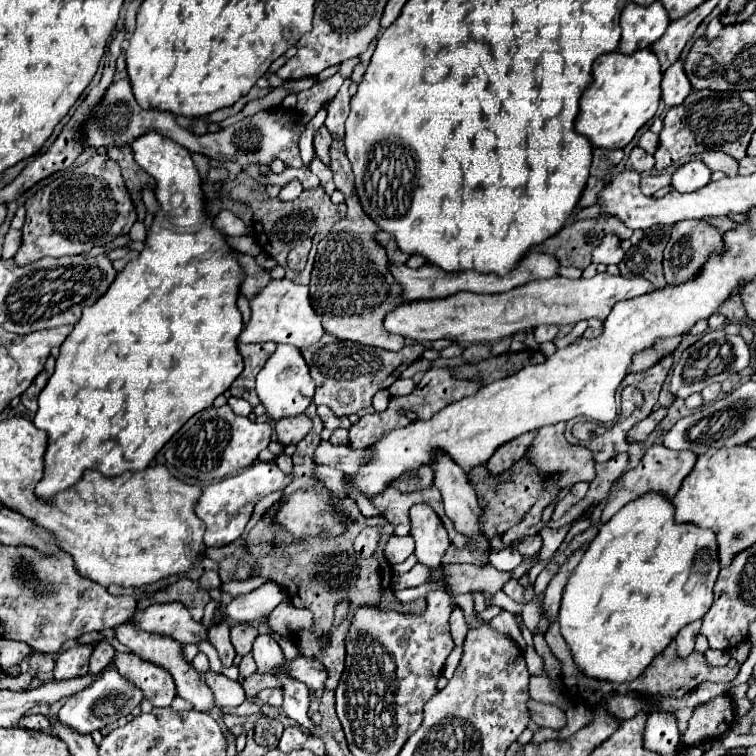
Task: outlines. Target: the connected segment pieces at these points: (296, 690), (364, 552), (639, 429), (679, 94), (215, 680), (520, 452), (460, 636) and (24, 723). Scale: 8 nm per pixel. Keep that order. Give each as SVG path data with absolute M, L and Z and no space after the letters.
M278 674L278 678L284 682L284 706L282 706L282 712L302 726L308 720L310 690L302 682L292 682L292 678L284 678L284 674Z
M364 528L364 530L358 534L358 538L354 540L354 550L356 550L360 556L364 556L364 558L374 556L374 552L376 552L376 548L378 548L378 542L380 542L380 536L382 536L380 528Z
M658 408L654 410L648 418L644 418L640 424L636 424L630 432L628 432L628 442L644 442L656 428L656 424L666 416L666 408Z
M678 60L666 70L662 78L662 100L666 102L668 108L680 106L690 92L692 92L692 86L684 74L682 60Z
M214 672L202 674L202 678L206 680L208 688L212 690L216 706L220 706L220 708L236 708L246 700L246 694L244 694L244 688L242 688L240 682L230 680L226 676L220 676L220 674L214 674Z
M526 432L526 434L518 436L518 438L514 438L512 442L500 446L500 448L492 454L492 458L486 462L486 464L488 464L488 466L486 466L488 474L498 476L498 474L502 474L504 470L510 470L512 464L518 462L518 460L526 454L526 450L528 450L528 446L530 446L530 442L532 442L534 436L536 436L536 432Z
M458 608L450 615L450 631L454 644L456 646L462 646L464 644L464 638L466 638L466 632L468 632L468 624L464 620L462 610L458 610Z
M30 714L30 716L22 716L22 718L18 720L18 726L20 726L20 728L26 728L26 730L46 732L46 730L48 730L48 720L46 720L46 716L42 716L42 714Z

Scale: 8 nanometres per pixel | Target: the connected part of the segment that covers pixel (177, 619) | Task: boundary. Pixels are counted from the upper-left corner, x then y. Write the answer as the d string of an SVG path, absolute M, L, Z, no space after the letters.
M180 602L152 604L146 610L136 610L132 622L142 630L178 638L182 644L200 644L202 640L208 640L208 630L200 622L194 622Z

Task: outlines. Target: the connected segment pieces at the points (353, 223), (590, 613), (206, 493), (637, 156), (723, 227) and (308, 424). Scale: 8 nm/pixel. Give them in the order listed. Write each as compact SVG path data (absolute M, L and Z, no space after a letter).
M332 142L330 158L330 170L334 174L336 188L346 196L348 212L340 222L330 228L328 236L318 242L318 254L310 282L312 306L322 316L322 326L328 334L342 340L354 340L366 346L398 352L404 348L404 338L388 334L382 322L390 310L406 302L402 298L402 286L394 280L390 272L386 250L376 242L376 232L380 230L378 224L372 222L362 210L354 188L354 174L344 154L342 142Z
M648 494L648 498L638 498L636 502L630 502L628 506L624 506L620 512L614 514L614 518L610 518L600 528L598 536L592 540L588 552L584 554L584 558L580 560L576 570L570 574L570 578L564 586L558 624L560 624L560 634L566 640L578 670L586 678L596 678L596 680L608 680L608 682L620 682L620 684L628 682L628 680L636 680L644 672L644 668L656 658L656 654L660 654L660 650L664 650L676 638L680 628L684 628L686 624L690 624L694 620L700 620L710 610L712 588L714 588L714 582L718 578L718 572L720 572L720 560L718 560L718 554L716 554L714 532L698 528L694 524L676 524L674 522L674 506L668 498L656 498L656 494Z
M258 462L254 466L250 466L248 470L226 478L222 482L210 484L202 490L200 498L194 504L194 512L196 516L204 522L206 532L204 532L204 544L208 548L220 548L220 546L228 546L234 540L240 538L240 534L246 528L246 522L252 516L252 510L256 506L256 502L280 488L286 488L292 482L292 474L284 474L274 462Z
M634 148L626 160L626 168L628 170L636 170L636 172L648 172L654 168L654 156L646 154L642 148Z
M722 216L722 218L704 218L704 222L708 222L710 226L714 226L714 228L718 228L720 230L720 234L724 236L728 230L732 230L736 224L728 218L728 216Z
M306 414L280 418L276 422L276 436L282 446L298 444L310 430L312 430L312 420Z

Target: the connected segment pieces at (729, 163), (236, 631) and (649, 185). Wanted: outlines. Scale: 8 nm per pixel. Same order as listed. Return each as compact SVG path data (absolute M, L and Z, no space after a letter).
M720 150L704 152L700 158L702 158L702 162L704 162L710 170L722 170L726 176L738 176L738 170L736 170L738 162L736 162L732 156L720 152Z
M236 624L232 626L232 644L238 656L246 656L252 650L252 644L258 636L258 628L252 624Z
M648 174L648 176L642 178L640 184L642 184L640 186L642 192L646 196L652 196L656 190L660 190L664 186L670 186L670 174Z

